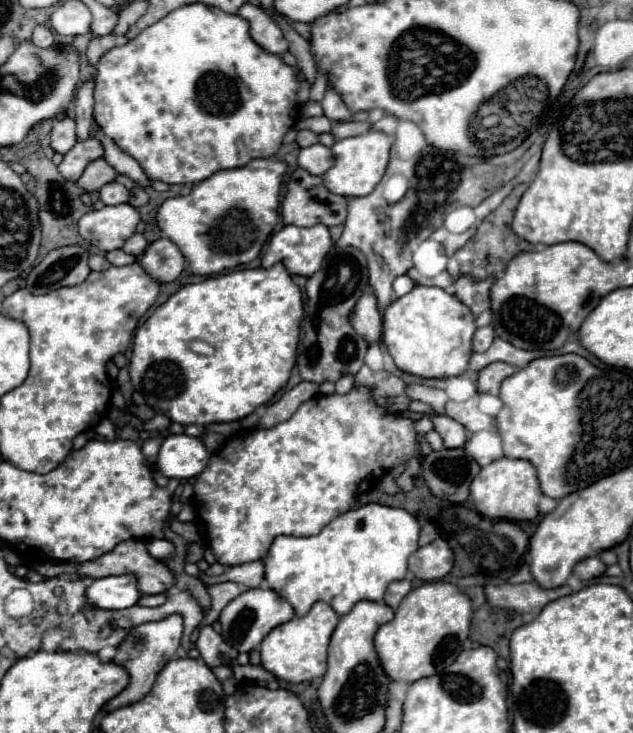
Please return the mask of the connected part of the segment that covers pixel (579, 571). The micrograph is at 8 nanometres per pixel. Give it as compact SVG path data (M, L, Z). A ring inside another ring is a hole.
M590 557L586 561L580 561L574 567L574 575L578 575L582 581L592 581L592 579L600 577L604 571L606 571L606 565L598 557Z

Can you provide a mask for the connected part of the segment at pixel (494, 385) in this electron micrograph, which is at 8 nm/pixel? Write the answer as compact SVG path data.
M490 363L484 369L478 371L478 391L480 393L490 393L490 395L498 395L500 383L510 377L516 371L516 367L508 365L508 363Z

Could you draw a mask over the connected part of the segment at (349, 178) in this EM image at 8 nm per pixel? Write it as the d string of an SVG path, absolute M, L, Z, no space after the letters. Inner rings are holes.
M368 131L358 137L336 141L332 147L336 163L322 177L326 189L330 189L330 193L338 193L344 197L364 197L372 193L372 189L378 185L378 181L382 179L386 171L388 157L390 157L390 145L392 145L392 139L382 131Z

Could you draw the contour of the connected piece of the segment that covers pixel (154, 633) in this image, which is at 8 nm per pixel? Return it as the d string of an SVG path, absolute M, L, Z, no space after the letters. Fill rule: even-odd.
M174 613L174 615L166 617L166 619L148 621L148 623L142 623L138 627L130 629L126 639L118 647L118 655L114 657L114 663L128 671L130 683L120 695L116 695L106 705L106 711L112 711L112 709L118 709L118 707L130 705L134 701L140 701L152 689L154 679L162 671L162 667L176 655L176 651L180 647L180 639L182 639L182 615L178 615L178 613Z

